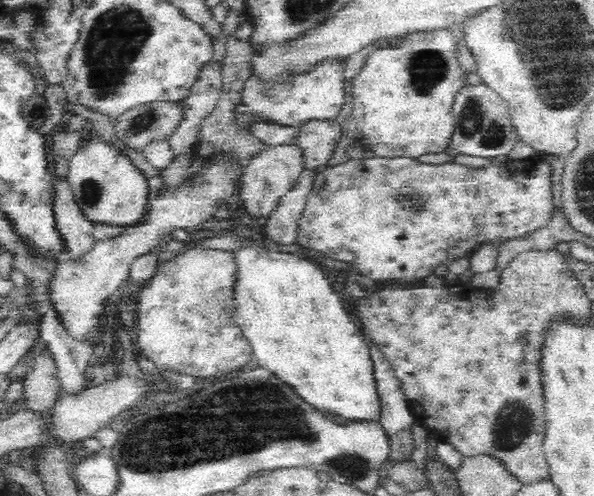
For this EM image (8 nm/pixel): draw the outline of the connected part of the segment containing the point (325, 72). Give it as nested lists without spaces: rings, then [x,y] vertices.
[[[326,56],[298,74],[282,74],[278,78],[266,78],[262,72],[252,69],[244,81],[238,102],[232,106],[232,129],[253,132],[253,126],[260,121],[293,127],[308,121],[334,121],[346,104],[346,63],[347,58]]]

